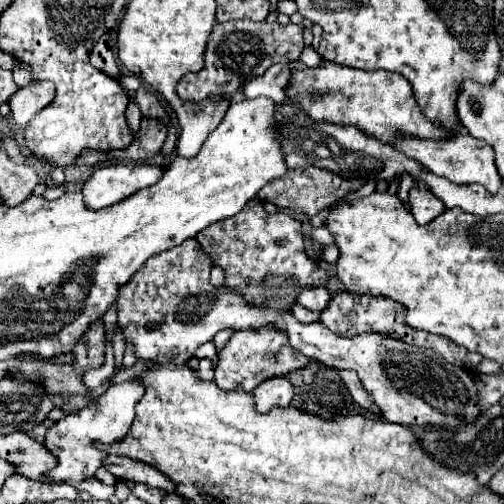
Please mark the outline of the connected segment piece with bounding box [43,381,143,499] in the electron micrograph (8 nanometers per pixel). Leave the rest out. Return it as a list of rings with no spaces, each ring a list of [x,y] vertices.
[[[123,381],[109,387],[101,397],[93,401],[91,407],[69,413],[63,419],[55,421],[47,429],[43,445],[57,457],[57,465],[45,473],[45,481],[67,483],[79,493],[89,493],[93,499],[111,499],[115,495],[115,487],[103,485],[95,479],[95,471],[101,467],[101,459],[107,453],[103,449],[97,449],[93,443],[101,441],[101,445],[111,445],[111,441],[119,441],[119,437],[123,437],[131,427],[131,421],[135,419],[135,403],[141,397],[143,385],[139,385],[137,381]]]

